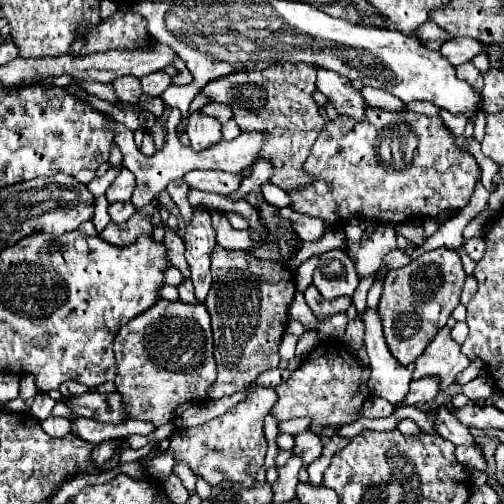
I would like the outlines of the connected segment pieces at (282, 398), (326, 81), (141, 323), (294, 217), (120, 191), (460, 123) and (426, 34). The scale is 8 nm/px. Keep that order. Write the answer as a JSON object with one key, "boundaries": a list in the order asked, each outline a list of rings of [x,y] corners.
{"boundaries":[[[[345,348],[333,350],[333,354],[311,354],[293,374],[287,382],[277,386],[279,400],[271,414],[277,422],[289,420],[289,418],[301,418],[307,416],[313,420],[311,428],[315,432],[321,430],[321,426],[343,426],[351,424],[359,418],[357,410],[363,406],[363,402],[369,398],[367,392],[367,366],[359,366],[357,358],[349,354]]],[[[317,70],[317,84],[319,92],[323,92],[335,106],[339,114],[345,114],[353,118],[355,122],[363,122],[365,110],[369,108],[363,100],[363,94],[353,88],[351,80],[347,76],[341,76],[331,70]]],[[[159,300],[159,304],[151,306],[147,312],[129,320],[115,336],[115,362],[117,362],[117,392],[121,394],[123,408],[129,420],[153,422],[155,426],[163,426],[169,420],[181,416],[187,406],[195,406],[207,398],[207,388],[215,382],[215,358],[213,358],[213,336],[211,322],[205,304],[185,304]]],[[[277,208],[275,212],[279,218],[285,218],[291,222],[291,228],[297,232],[297,236],[301,240],[313,242],[319,240],[319,236],[323,236],[325,232],[325,224],[319,218],[311,218],[311,216],[303,216],[301,212],[295,212],[291,208]]],[[[121,168],[121,172],[117,174],[117,178],[111,182],[109,190],[107,190],[107,200],[109,202],[119,202],[119,200],[129,200],[131,192],[135,190],[135,176],[131,176],[131,172],[127,168]]],[[[441,110],[441,118],[451,128],[451,132],[455,132],[457,136],[463,136],[463,130],[465,130],[467,120],[463,120],[461,116],[451,116],[447,110]]],[[[435,22],[427,24],[427,28],[423,28],[423,42],[427,40],[447,40],[447,38],[453,38],[453,36],[447,36],[447,32],[443,32]]]]}

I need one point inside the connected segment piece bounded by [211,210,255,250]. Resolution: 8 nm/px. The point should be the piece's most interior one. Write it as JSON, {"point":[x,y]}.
{"point":[231,239]}

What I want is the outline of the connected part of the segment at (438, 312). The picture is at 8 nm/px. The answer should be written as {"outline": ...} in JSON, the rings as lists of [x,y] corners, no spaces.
{"outline":[[[437,248],[421,254],[409,266],[389,270],[385,276],[385,288],[379,302],[379,314],[383,320],[385,338],[391,354],[403,364],[411,364],[445,326],[451,312],[459,304],[461,288],[465,282],[461,258],[455,250]]]}

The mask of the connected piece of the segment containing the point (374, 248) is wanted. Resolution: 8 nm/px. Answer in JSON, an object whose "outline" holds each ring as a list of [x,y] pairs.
{"outline":[[[377,224],[375,234],[371,234],[365,242],[361,242],[355,254],[355,266],[361,278],[371,276],[379,270],[385,254],[395,250],[395,230],[391,224]]]}

